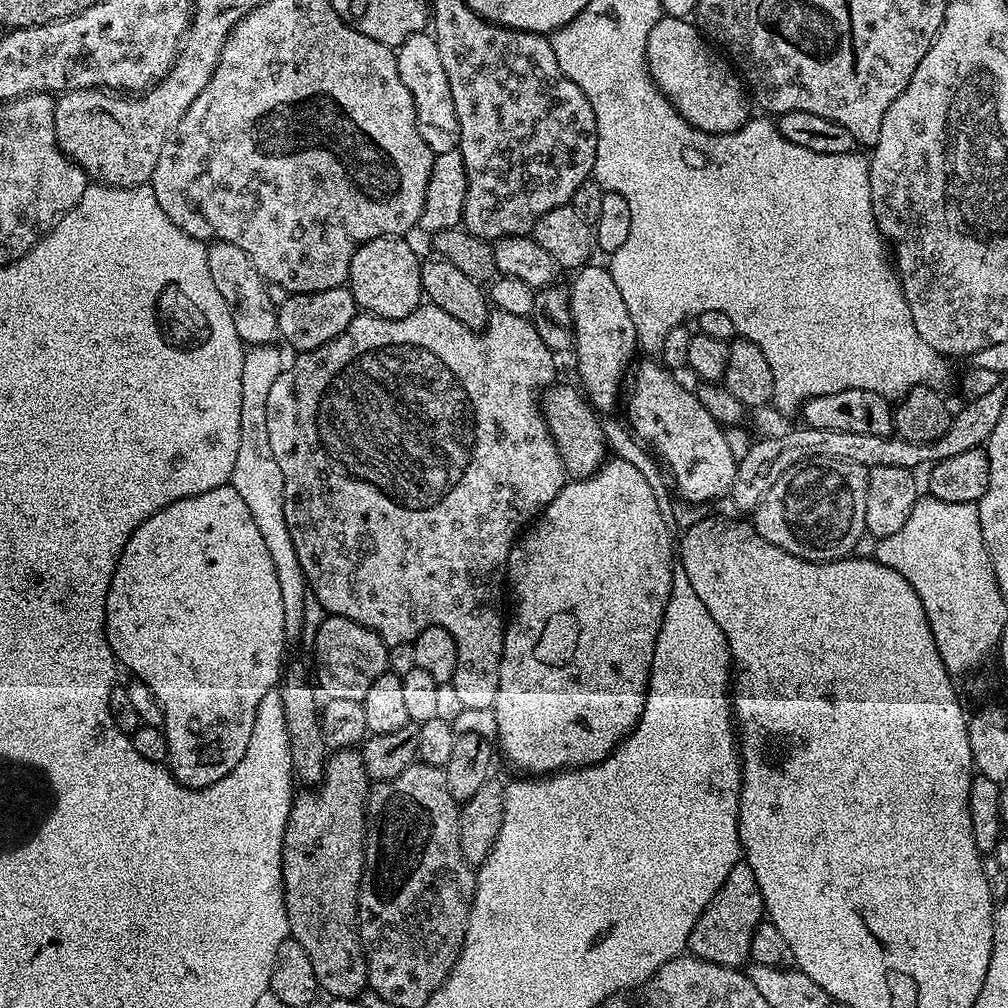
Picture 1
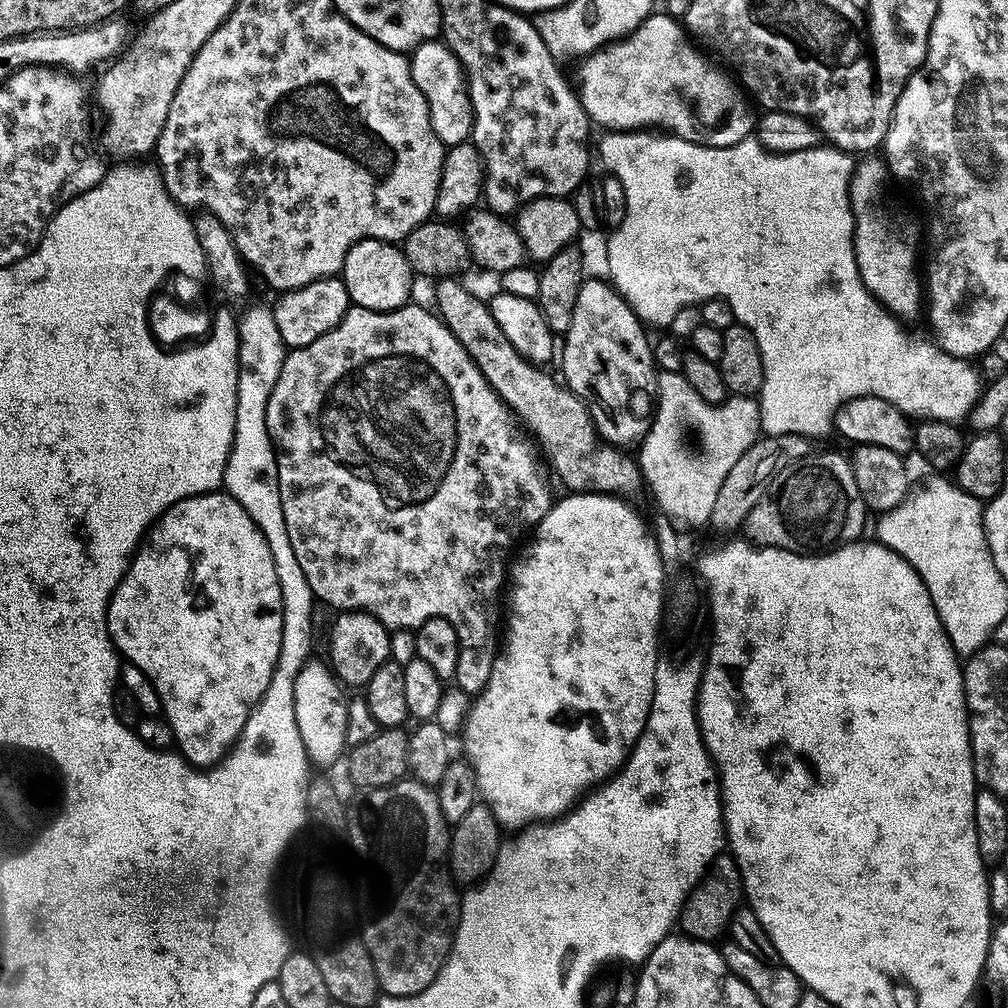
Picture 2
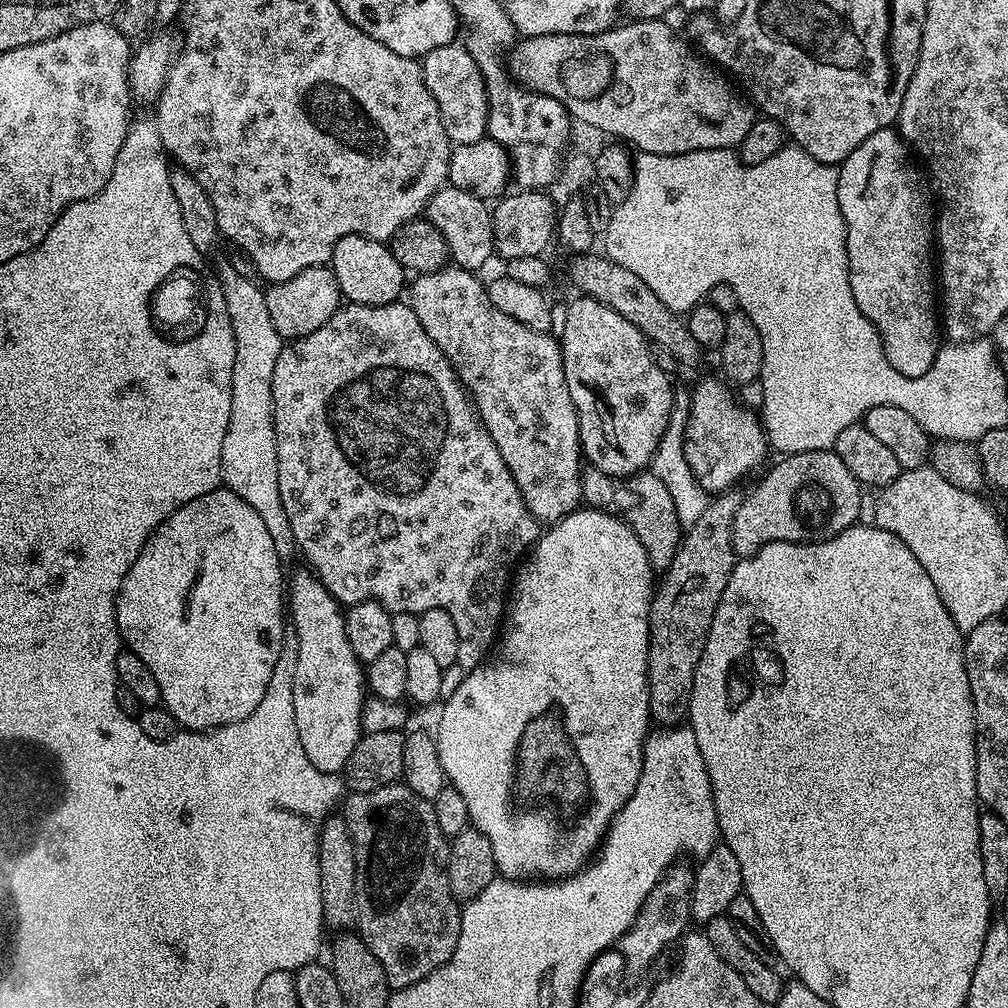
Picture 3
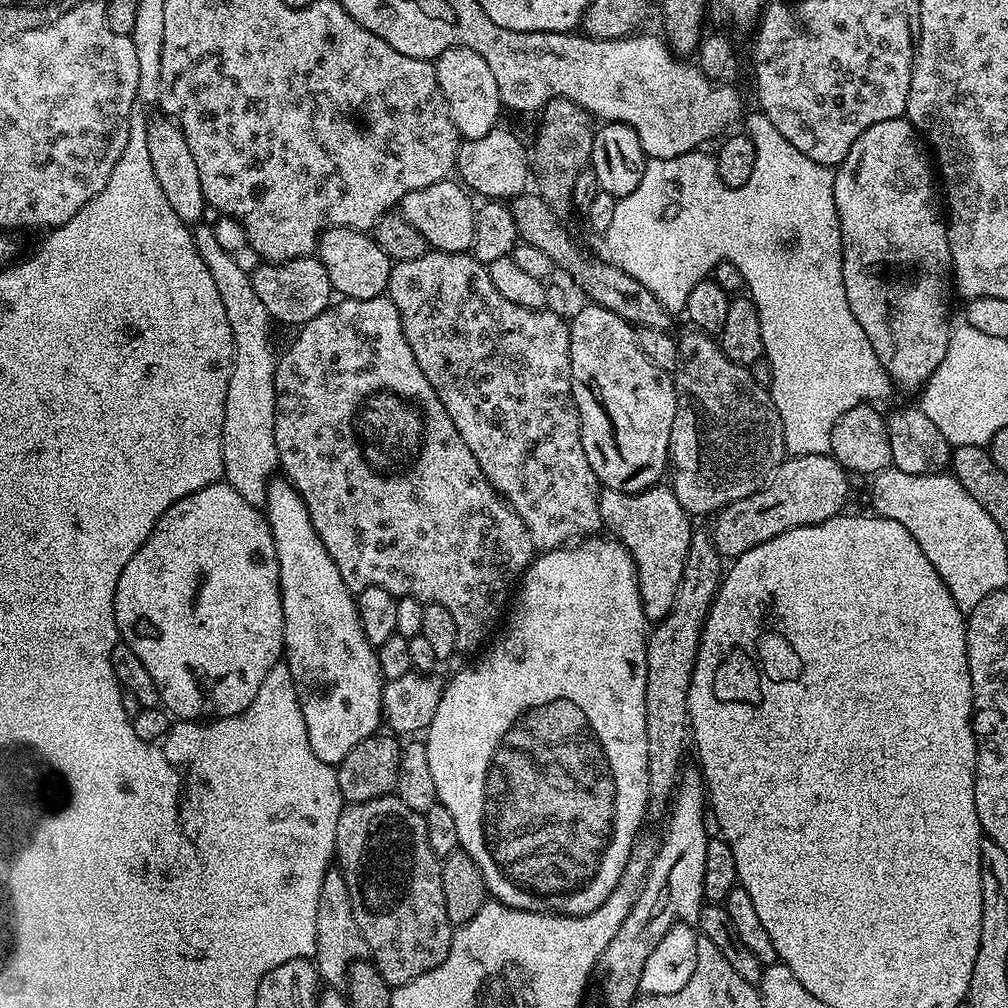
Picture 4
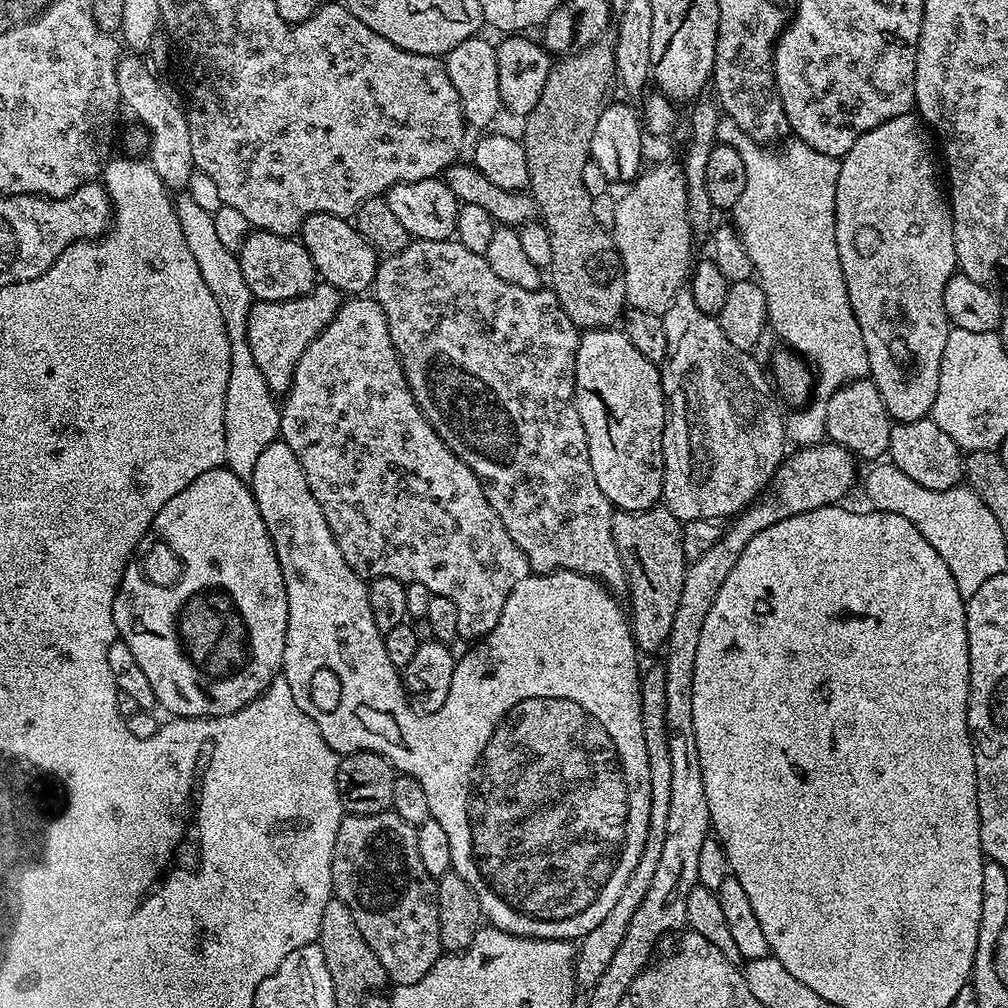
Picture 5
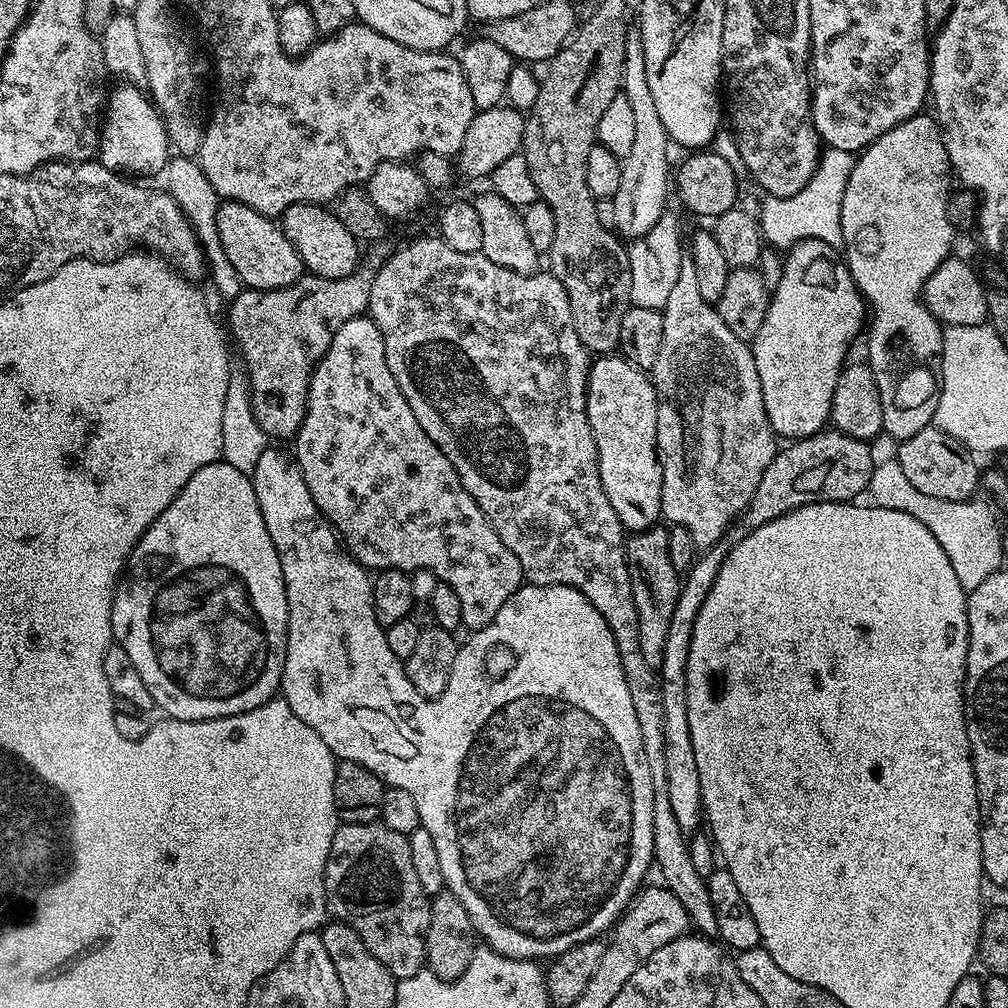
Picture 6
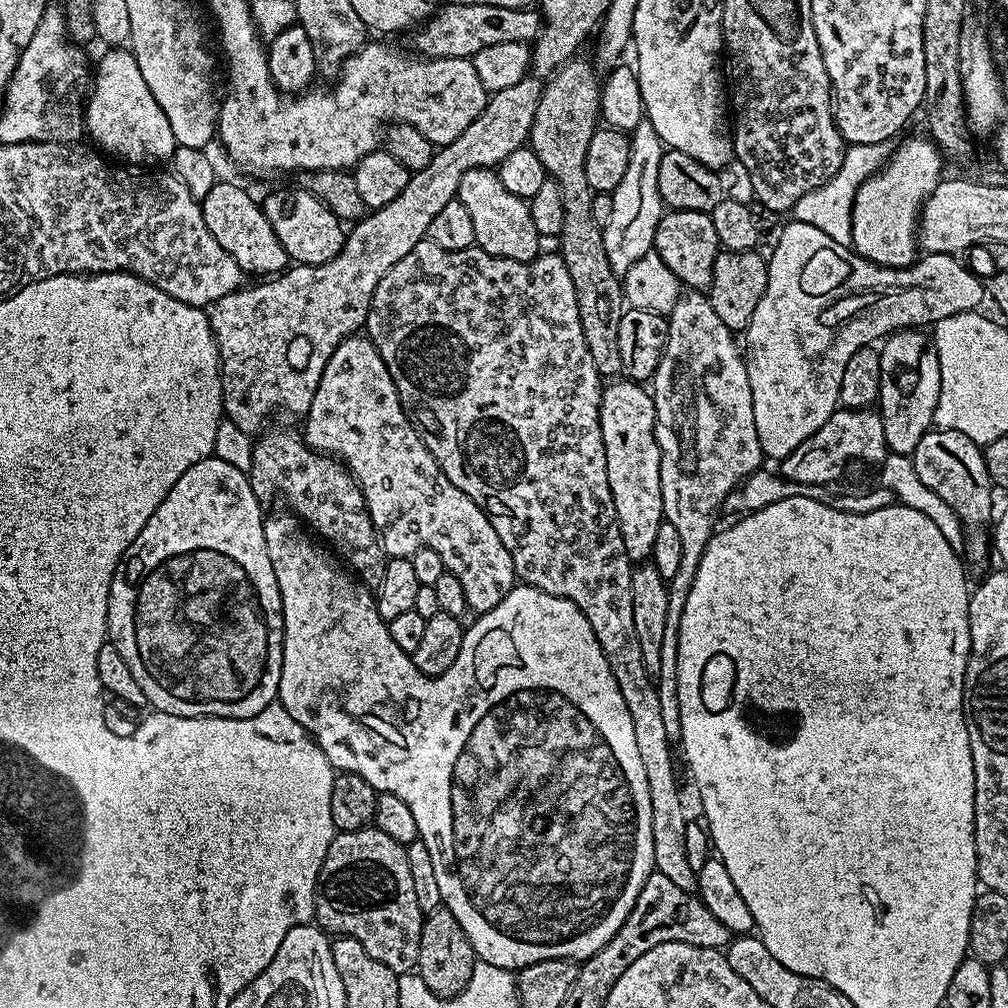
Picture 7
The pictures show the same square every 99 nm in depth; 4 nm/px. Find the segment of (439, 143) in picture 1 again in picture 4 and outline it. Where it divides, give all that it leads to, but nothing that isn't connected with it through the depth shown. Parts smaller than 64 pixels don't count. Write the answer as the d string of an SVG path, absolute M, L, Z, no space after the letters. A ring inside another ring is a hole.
M451 48L435 61L438 86L442 90L442 98L446 98L446 106L450 110L450 118L454 118L454 126L465 140L482 138L490 134L500 123L500 87L494 78L494 70L486 66L486 58L469 48Z

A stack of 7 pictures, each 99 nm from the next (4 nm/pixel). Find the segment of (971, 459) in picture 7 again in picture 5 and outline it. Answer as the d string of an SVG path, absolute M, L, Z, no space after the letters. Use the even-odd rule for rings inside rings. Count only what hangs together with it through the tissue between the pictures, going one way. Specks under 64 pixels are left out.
M931 418L893 423L886 456L902 474L914 478L914 482L926 486L926 490L950 490L964 480L965 453Z

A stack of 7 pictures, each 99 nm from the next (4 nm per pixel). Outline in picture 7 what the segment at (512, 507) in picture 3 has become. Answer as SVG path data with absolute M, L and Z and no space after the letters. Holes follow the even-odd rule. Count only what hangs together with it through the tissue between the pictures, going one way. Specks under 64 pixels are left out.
M367 335L346 337L338 350L330 354L330 362L326 362L326 370L322 370L322 382L318 382L318 390L314 390L314 402L310 402L303 424L302 435L309 446L315 452L339 458L356 479L385 557L411 558L423 548L434 550L434 554L442 558L444 570L462 582L468 607L476 614L494 610L494 606L498 606L498 602L502 602L502 598L517 587L510 550L502 546L502 538L498 538L494 526L490 526L490 518L486 518L482 509L466 498L466 494L462 494L462 490L458 490L446 474L442 474L442 466L438 466L423 435L405 412L404 403L394 386L394 378L390 378L390 370L386 370L386 362L382 362L382 354L378 354Z

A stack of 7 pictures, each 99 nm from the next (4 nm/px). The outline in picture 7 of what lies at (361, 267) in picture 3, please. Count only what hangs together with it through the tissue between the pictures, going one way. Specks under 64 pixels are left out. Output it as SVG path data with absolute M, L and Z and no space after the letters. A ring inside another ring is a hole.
M280 188L262 200L262 207L266 222L274 226L274 234L278 234L278 242L282 242L282 250L286 250L289 261L296 264L321 264L330 262L330 258L334 258L342 250L345 225L305 188Z

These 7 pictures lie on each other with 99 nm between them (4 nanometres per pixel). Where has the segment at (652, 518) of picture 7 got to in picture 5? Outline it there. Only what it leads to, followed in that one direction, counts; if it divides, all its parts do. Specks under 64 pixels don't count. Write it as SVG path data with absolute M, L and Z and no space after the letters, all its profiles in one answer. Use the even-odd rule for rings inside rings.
M589 328L578 342L574 378L576 409L586 430L598 490L621 512L657 507L664 494L664 421L668 419L660 368L640 353L623 330Z

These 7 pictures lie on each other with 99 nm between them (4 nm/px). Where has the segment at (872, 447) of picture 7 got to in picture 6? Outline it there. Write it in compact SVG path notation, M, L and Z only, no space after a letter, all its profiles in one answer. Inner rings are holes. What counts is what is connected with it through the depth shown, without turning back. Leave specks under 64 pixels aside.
M821 430L812 436L803 436L801 440L791 441L781 447L776 457L766 466L766 474L762 474L762 482L758 482L758 490L754 490L754 498L750 498L738 522L725 532L724 537L713 546L703 549L692 561L692 569L683 577L678 602L674 602L674 618L670 622L666 634L666 650L662 650L662 666L658 670L660 689L662 690L662 750L666 754L666 794L670 798L670 810L674 810L674 818L678 818L678 826L685 830L701 827L704 803L702 802L702 778L698 778L698 761L694 759L694 742L690 738L690 714L686 710L686 662L690 658L690 638L694 634L694 622L698 618L698 610L702 610L702 602L706 602L706 594L710 594L710 586L714 586L714 578L718 578L718 570L728 556L732 545L746 538L751 529L766 526L774 518L786 514L790 510L800 508L804 504L817 502L852 502L868 491L868 483L872 477L874 459L869 441L852 438L835 430Z

